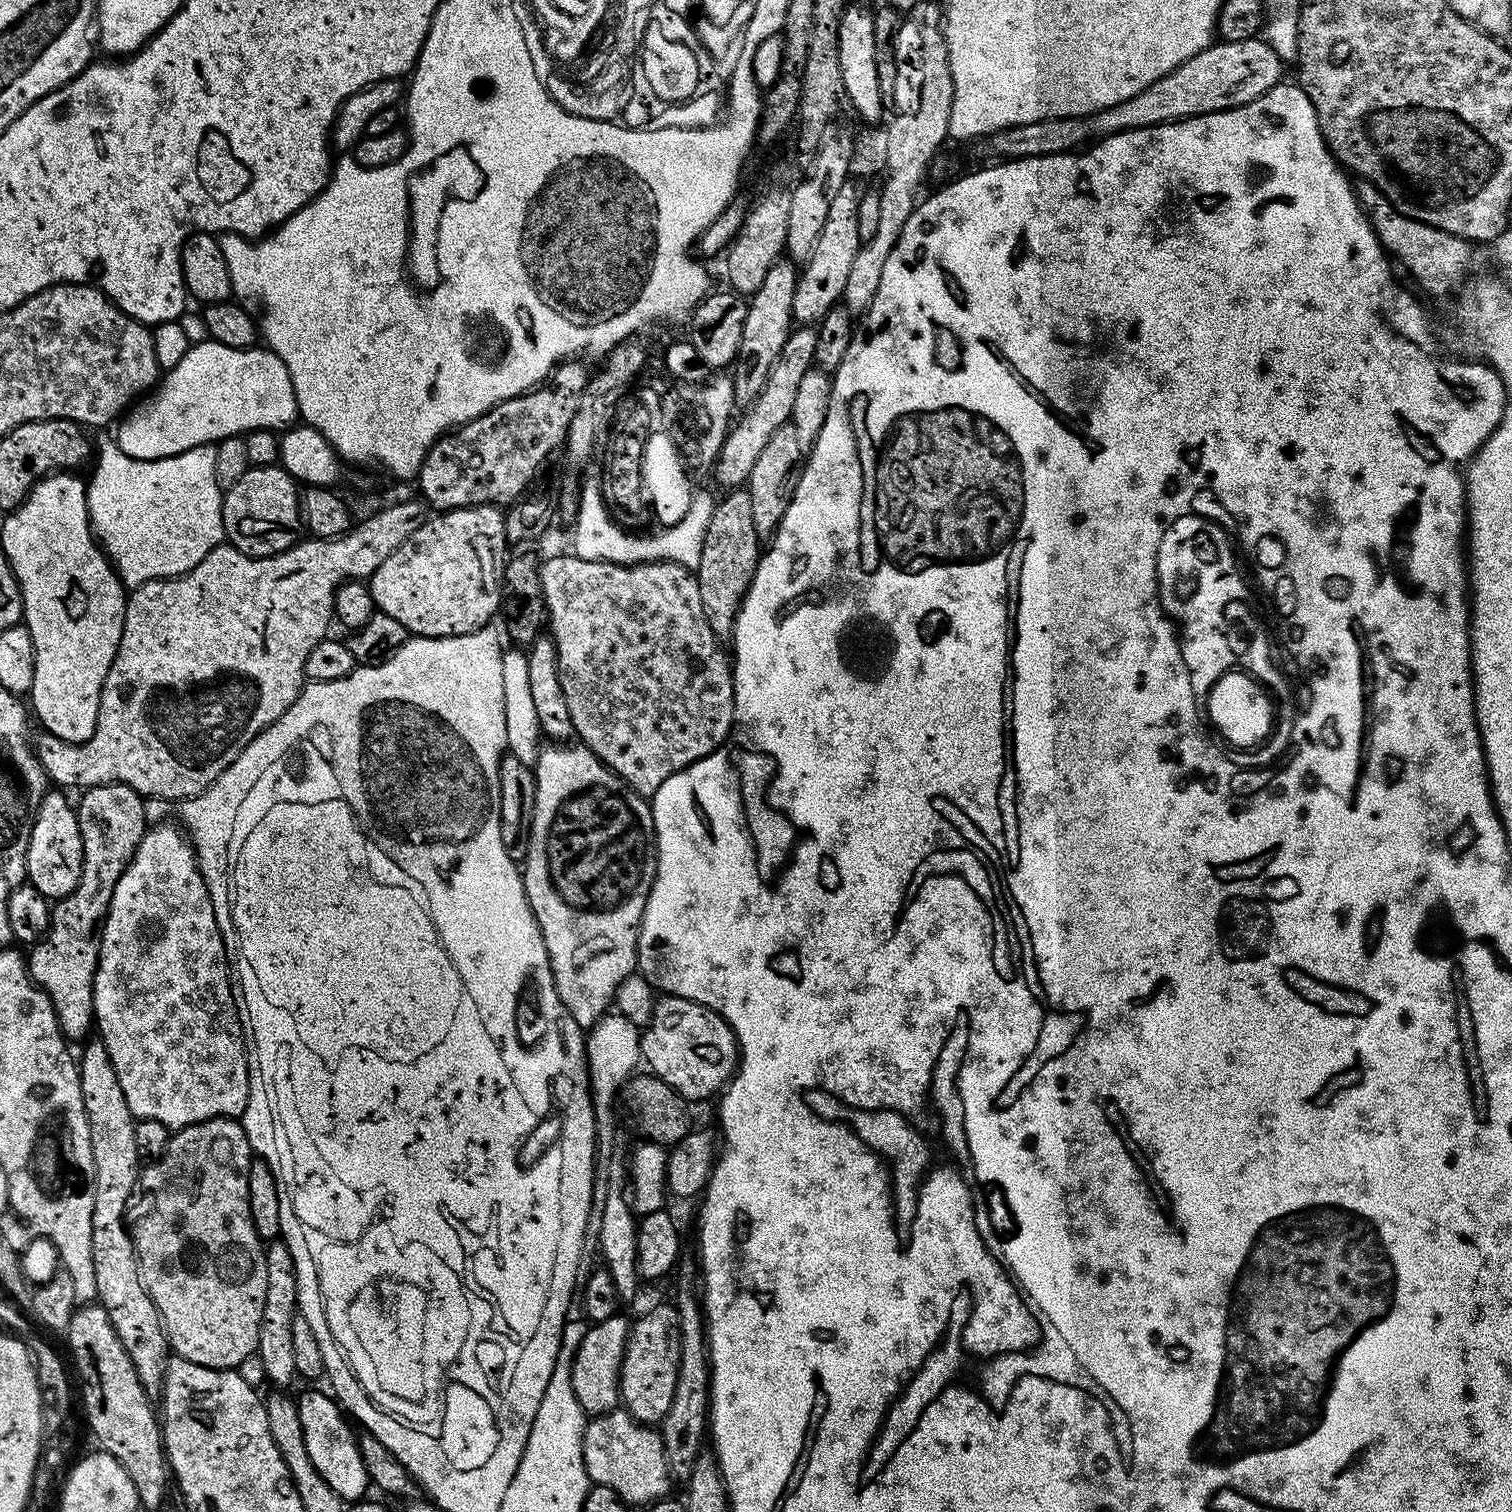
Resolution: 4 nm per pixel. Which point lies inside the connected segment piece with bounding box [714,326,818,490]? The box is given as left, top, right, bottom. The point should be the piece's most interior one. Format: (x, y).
(746, 439)

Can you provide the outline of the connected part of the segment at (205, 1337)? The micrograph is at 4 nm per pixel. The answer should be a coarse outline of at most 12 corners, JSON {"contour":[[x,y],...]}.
{"contour":[[239,1119],[173,1131],[130,1231],[169,1349],[257,1351],[265,1241]]}

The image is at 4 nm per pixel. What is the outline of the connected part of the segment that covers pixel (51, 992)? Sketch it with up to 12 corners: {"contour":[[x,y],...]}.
{"contour":[[99,784],[75,810],[82,878],[52,904],[28,973],[72,1042],[93,1031],[114,888],[145,797]]}

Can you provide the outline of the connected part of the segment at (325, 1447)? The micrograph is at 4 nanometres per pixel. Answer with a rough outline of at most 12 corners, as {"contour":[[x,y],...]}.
{"contour":[[327,1391],[296,1400],[306,1454],[345,1502],[370,1488],[357,1433]]}

